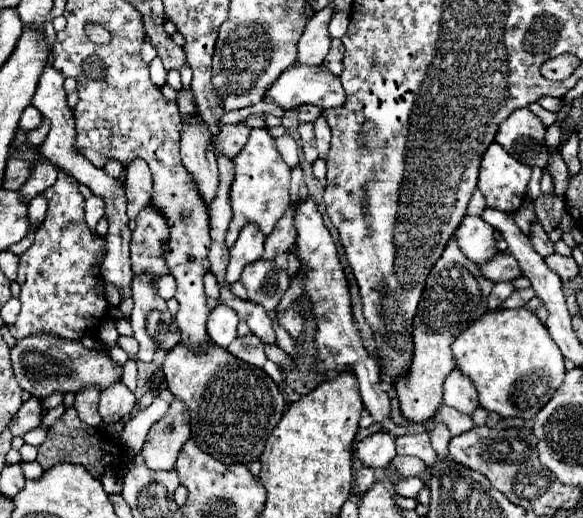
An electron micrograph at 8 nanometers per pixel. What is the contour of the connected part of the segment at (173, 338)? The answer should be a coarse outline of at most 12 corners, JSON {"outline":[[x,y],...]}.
{"outline":[[176,320],[170,322],[164,342],[156,350],[170,352],[180,342]]}

